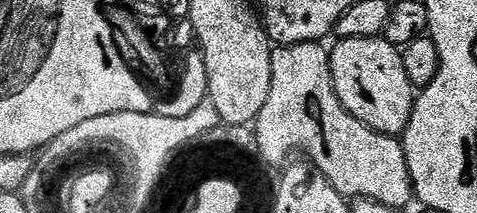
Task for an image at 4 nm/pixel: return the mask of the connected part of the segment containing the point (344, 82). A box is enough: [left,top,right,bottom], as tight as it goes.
[330,36,416,137]

